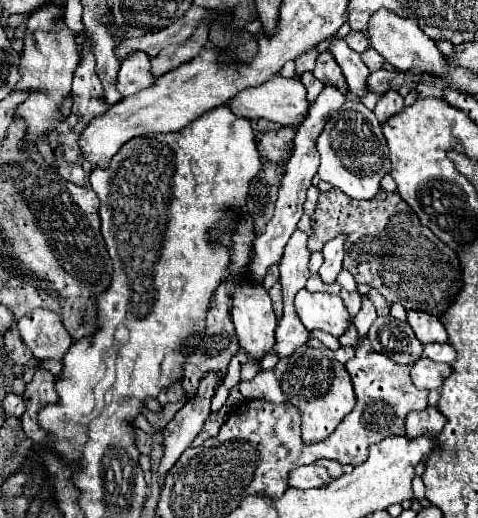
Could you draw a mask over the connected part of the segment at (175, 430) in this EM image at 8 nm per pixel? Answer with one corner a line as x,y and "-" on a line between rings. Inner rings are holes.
206,375
206,379
202,379
194,399
186,399
184,407
166,425
166,431
164,431
164,459
162,459
160,469
158,469
160,485
162,485
168,469
180,459
184,449
190,447
194,437
200,433
204,421
208,419
210,401
214,397
214,391
216,391
218,383
220,383
220,375

